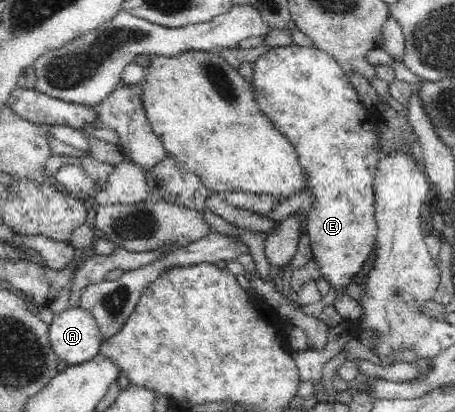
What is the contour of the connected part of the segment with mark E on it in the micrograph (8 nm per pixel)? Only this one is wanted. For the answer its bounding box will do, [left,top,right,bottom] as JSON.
[249,43,390,295]

